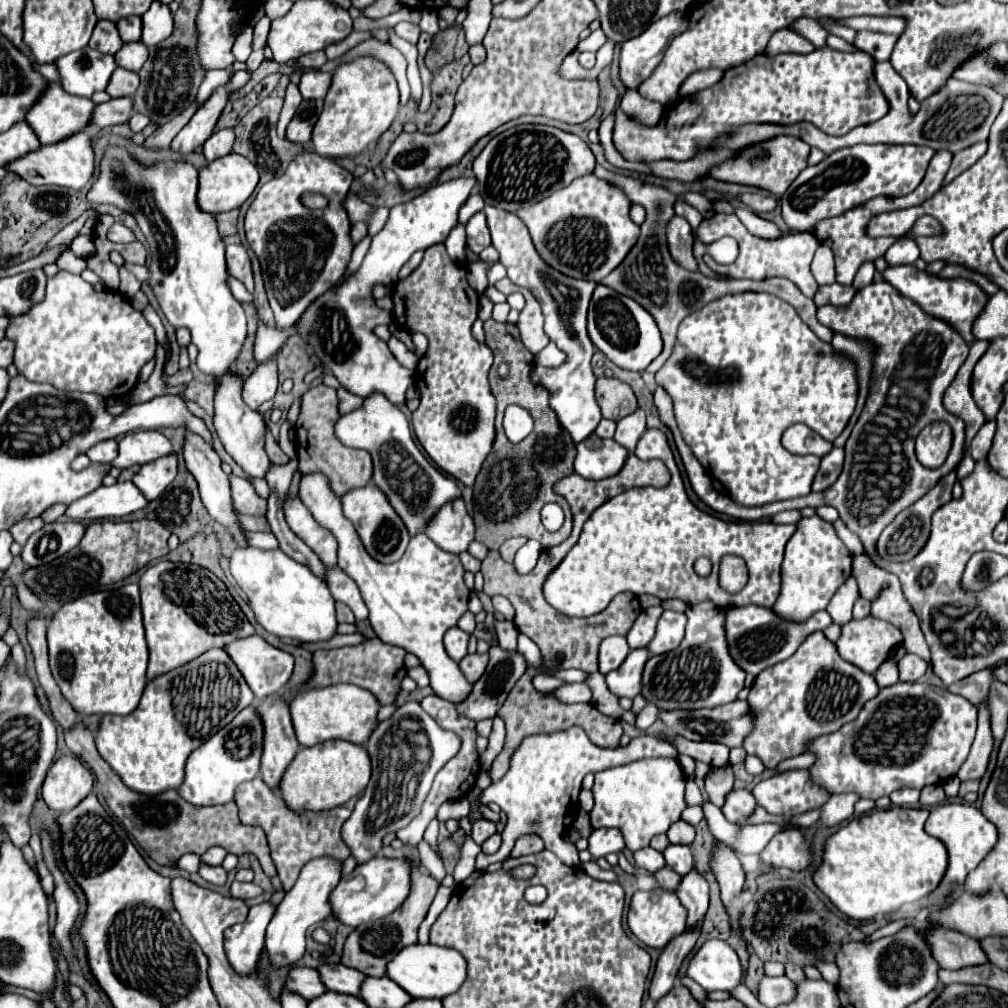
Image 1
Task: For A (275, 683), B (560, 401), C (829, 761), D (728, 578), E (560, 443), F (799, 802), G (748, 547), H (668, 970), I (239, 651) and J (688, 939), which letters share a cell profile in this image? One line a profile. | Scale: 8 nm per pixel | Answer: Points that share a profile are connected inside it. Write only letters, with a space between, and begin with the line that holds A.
A I
B
C
D
E
F
G
H J

